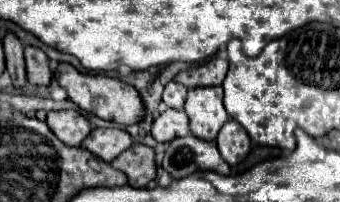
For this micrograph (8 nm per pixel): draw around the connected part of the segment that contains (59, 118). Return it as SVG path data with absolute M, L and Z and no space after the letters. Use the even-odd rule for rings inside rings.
M76 110L48 112L46 124L66 146L80 146L80 142L90 134L88 120Z

